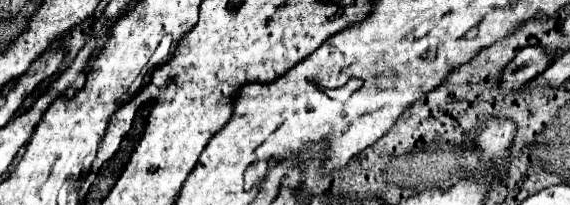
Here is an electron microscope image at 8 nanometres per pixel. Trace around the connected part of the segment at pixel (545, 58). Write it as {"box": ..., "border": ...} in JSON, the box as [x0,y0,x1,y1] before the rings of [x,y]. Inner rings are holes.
{"box":[501,46,551,90],"border":[[[527,46],[523,48],[503,70],[501,86],[505,90],[523,88],[529,80],[537,78],[551,64],[551,56],[543,46]]]}

